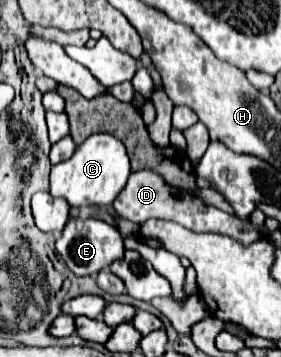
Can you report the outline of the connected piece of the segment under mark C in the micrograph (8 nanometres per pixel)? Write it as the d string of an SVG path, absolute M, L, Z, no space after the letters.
M92 134L80 146L76 146L72 158L52 166L50 194L64 198L70 206L108 206L126 186L130 176L130 164L124 144L112 134Z

